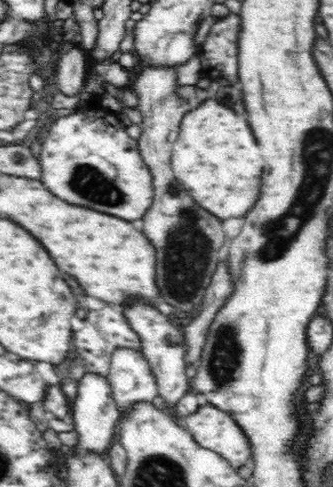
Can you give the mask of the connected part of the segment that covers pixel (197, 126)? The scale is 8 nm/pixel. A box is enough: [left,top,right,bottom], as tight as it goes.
[172,98,262,218]

